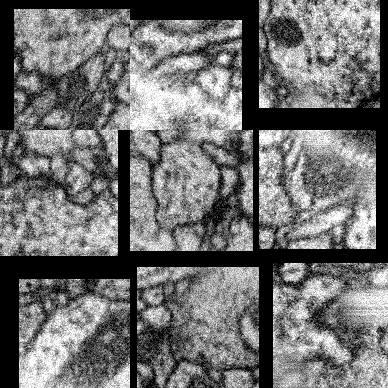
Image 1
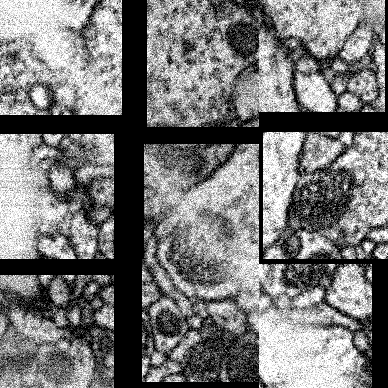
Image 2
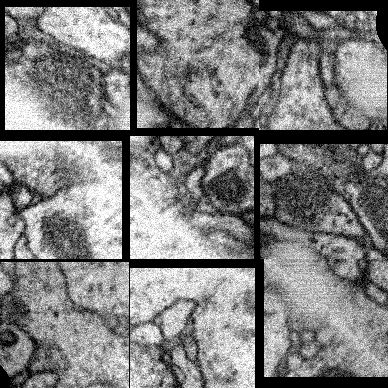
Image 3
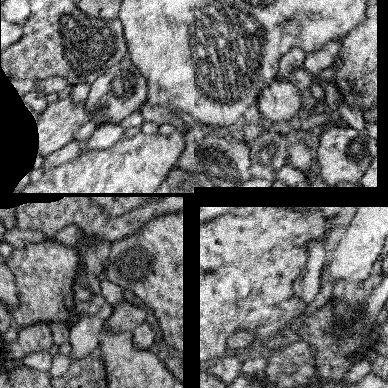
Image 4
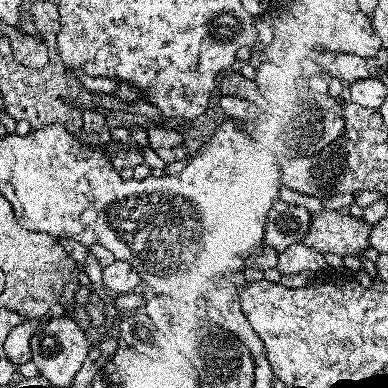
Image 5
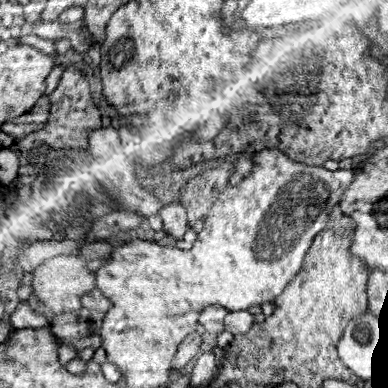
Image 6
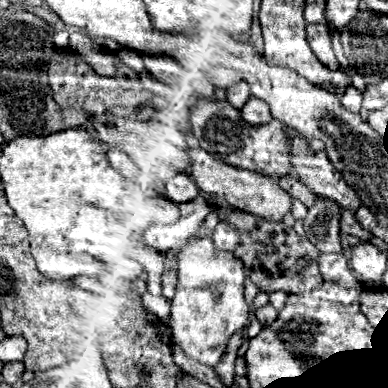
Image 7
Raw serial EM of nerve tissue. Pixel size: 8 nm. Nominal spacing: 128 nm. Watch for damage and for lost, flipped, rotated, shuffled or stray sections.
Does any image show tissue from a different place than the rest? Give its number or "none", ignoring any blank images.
none

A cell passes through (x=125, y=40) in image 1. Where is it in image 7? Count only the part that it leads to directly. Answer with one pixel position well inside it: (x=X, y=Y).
(x=194, y=214)

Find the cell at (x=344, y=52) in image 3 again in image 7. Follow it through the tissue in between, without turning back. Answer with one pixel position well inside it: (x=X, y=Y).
(x=342, y=5)

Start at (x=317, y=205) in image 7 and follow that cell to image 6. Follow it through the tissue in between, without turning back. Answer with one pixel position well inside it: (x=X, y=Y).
(x=23, y=317)

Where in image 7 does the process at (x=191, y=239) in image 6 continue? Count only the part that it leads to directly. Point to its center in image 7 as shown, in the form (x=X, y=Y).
(x=183, y=189)

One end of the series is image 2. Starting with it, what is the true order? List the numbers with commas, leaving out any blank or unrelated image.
2, 4, 5, 1, 6, 3, 7

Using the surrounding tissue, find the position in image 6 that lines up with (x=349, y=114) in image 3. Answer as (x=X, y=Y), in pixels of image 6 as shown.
(x=22, y=119)

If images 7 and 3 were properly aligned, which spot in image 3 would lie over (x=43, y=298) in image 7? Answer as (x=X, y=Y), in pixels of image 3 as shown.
(x=76, y=340)

